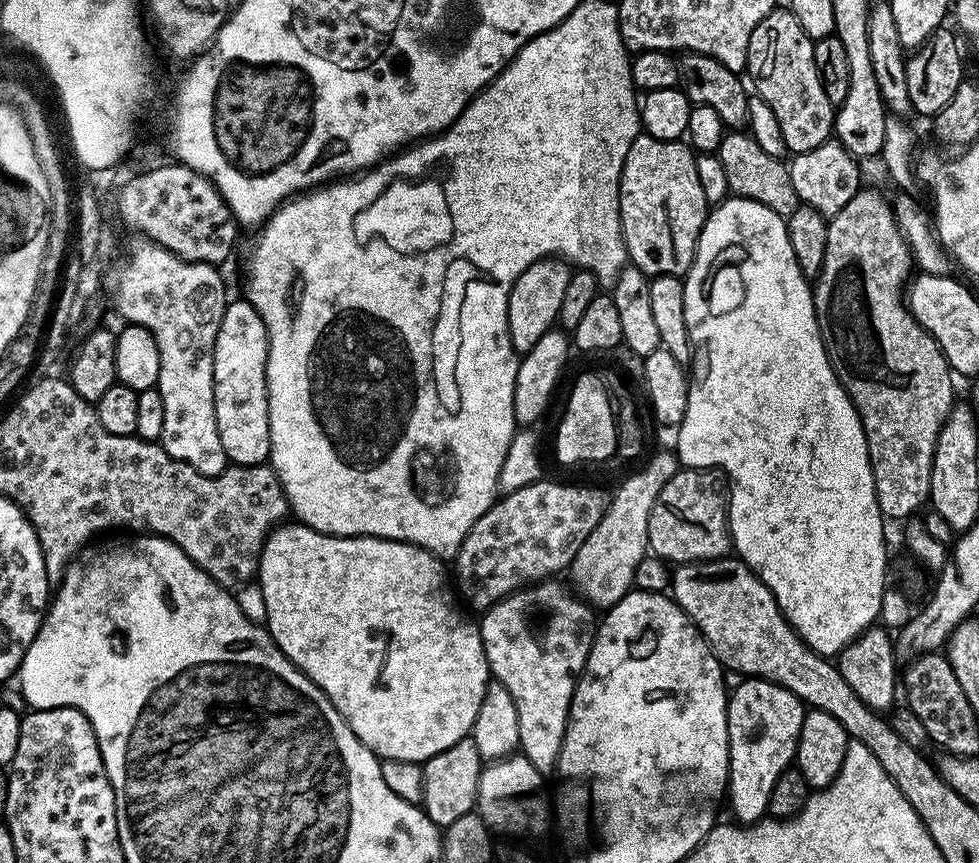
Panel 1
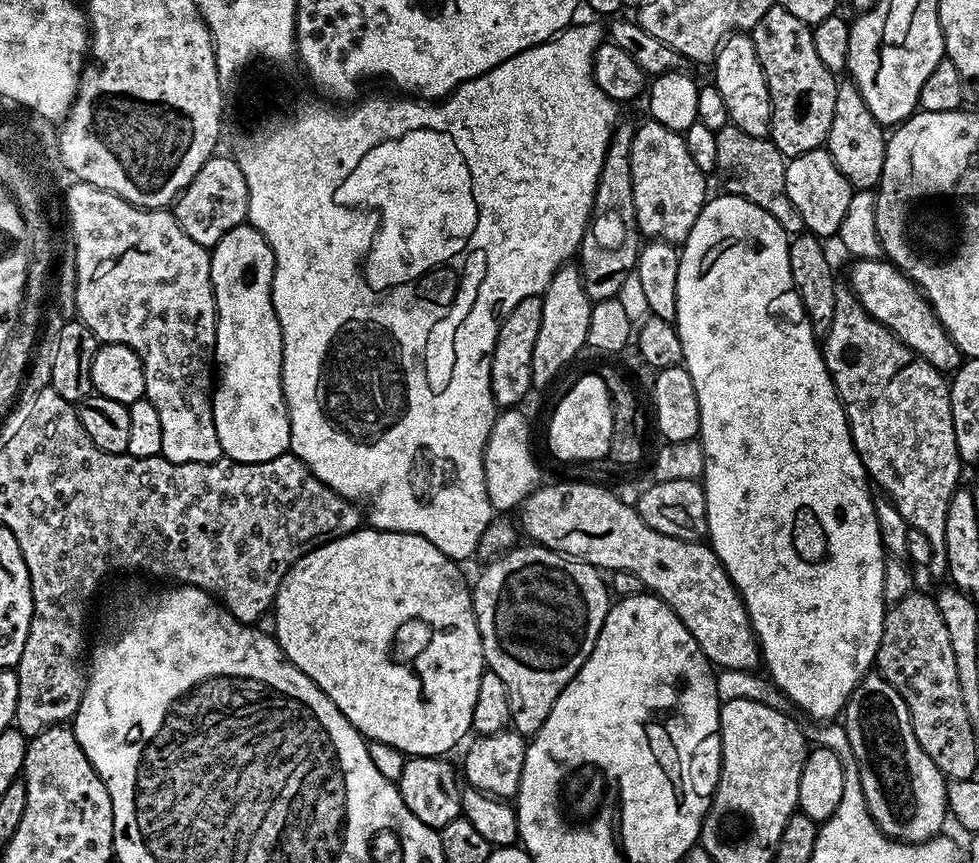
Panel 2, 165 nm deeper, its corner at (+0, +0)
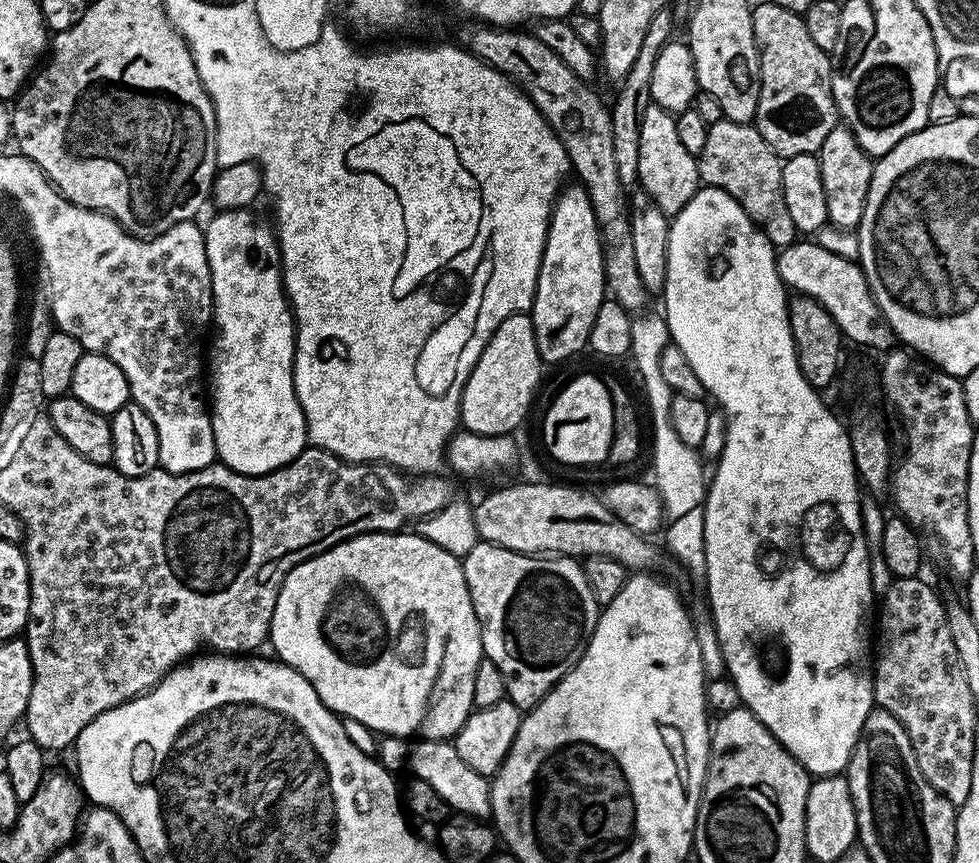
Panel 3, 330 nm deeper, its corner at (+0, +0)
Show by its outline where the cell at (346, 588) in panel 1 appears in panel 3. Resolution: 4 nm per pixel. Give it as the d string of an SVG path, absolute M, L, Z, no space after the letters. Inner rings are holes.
M408 530L398 532L367 532L364 536L355 536L342 541L338 546L322 554L312 556L297 568L292 568L288 577L282 582L278 602L274 606L270 638L274 642L276 656L283 663L298 670L314 686L318 698L324 705L343 718L349 716L362 726L372 729L384 736L420 737L426 740L448 740L455 737L458 729L473 712L474 674L481 660L485 659L480 623L474 614L472 599L466 586L464 566L461 557L450 554L447 548L430 542L419 534L411 536Z

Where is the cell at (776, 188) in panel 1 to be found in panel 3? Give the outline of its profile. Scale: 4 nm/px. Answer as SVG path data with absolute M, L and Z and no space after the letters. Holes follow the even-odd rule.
M726 119L709 124L706 146L696 165L701 181L707 187L722 190L738 201L742 210L746 210L748 217L766 234L773 248L779 250L796 243L798 233L782 194L784 165L781 157L776 155L766 138L762 138L760 131L752 124L739 124Z

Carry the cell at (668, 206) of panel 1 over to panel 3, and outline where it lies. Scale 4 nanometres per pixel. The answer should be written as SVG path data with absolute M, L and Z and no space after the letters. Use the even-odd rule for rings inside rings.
M654 103L649 104L642 114L636 174L642 191L650 194L650 198L654 198L657 206L670 218L679 214L686 202L690 202L690 198L694 198L694 194L702 187L696 162L697 157L692 156L678 139L676 116Z

